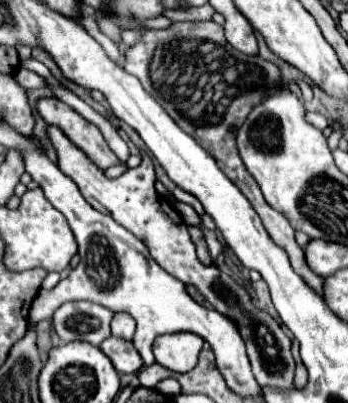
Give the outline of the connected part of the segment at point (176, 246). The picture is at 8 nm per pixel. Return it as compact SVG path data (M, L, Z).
M47 125L47 137L53 149L57 151L59 169L77 183L81 195L87 199L91 207L111 215L119 225L137 235L137 239L141 239L147 245L151 257L167 273L171 273L185 285L195 285L219 313L231 317L239 325L239 331L247 343L247 355L257 383L293 387L295 361L291 357L291 339L283 333L283 329L269 313L259 311L251 305L251 293L243 285L239 285L233 277L221 273L217 267L205 267L197 259L195 245L189 237L187 225L181 221L181 215L173 209L173 205L165 197L161 197L155 191L157 177L151 159L143 155L139 167L127 169L120 177L110 179L77 145L73 145L73 141L57 125Z

